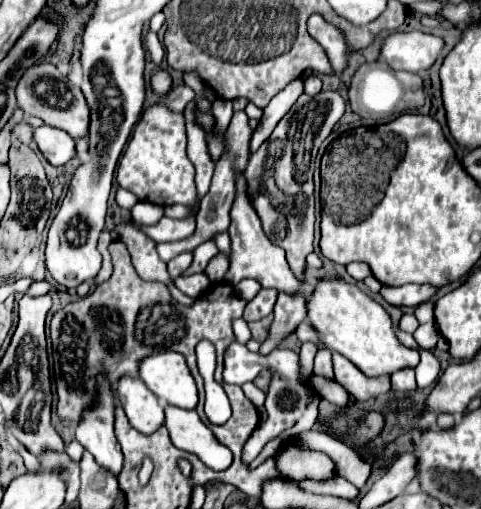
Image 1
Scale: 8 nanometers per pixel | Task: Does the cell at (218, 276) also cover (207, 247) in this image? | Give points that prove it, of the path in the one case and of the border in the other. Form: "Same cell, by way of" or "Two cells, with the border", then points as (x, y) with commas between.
Two cells, with the border (204, 273), (210, 260), (212, 260), (212, 258), (215, 258), (220, 252)

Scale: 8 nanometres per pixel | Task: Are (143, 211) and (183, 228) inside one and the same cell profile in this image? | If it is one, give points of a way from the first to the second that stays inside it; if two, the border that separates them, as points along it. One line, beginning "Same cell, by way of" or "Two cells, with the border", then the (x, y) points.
Two cells, with the border (135, 223), (141, 224), (145, 227), (155, 226), (156, 224), (159, 224), (160, 220), (163, 219), (163, 217), (165, 216)

